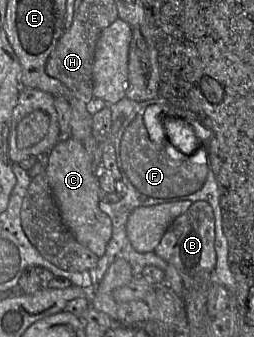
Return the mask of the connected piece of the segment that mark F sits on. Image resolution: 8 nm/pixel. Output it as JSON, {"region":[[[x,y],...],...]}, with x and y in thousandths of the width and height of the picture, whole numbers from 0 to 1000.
{"region":[[[488,288],[461,306],[421,315],[433,315],[441,335],[433,415],[476,513],[476,534],[496,552],[496,573],[457,602],[402,593],[390,599],[398,626],[421,635],[441,656],[441,700],[421,724],[417,748],[390,766],[382,789],[350,801],[366,852],[386,849],[433,786],[461,769],[492,769],[512,780],[524,822],[559,819],[563,798],[583,786],[614,789],[642,804],[654,801],[661,780],[626,763],[610,745],[551,751],[516,724],[500,700],[496,665],[508,638],[531,617],[709,593],[811,596],[835,614],[846,647],[843,730],[854,772],[839,804],[843,837],[874,843],[906,866],[906,896],[894,917],[929,929],[933,950],[933,852],[898,783],[894,709],[874,680],[866,570],[846,519],[827,504],[823,490],[831,386],[776,353],[717,350],[752,371],[776,407],[776,436],[756,454],[724,457],[661,418],[642,371],[646,347],[622,347],[618,362],[579,356],[575,320],[591,315],[591,306],[539,303]]]}

